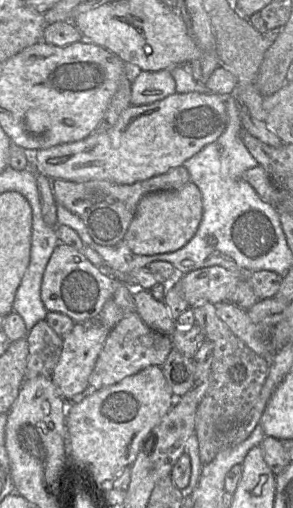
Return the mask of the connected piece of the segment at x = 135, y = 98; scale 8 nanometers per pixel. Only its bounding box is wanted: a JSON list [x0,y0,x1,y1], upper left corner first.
[131,69,176,105]

